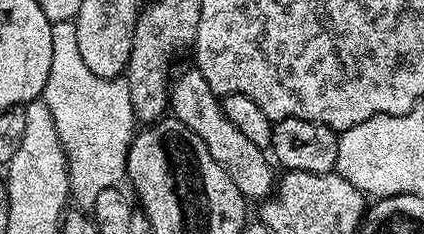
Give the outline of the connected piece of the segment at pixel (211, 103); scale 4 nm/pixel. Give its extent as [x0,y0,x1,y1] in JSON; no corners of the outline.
[169,66,274,201]

